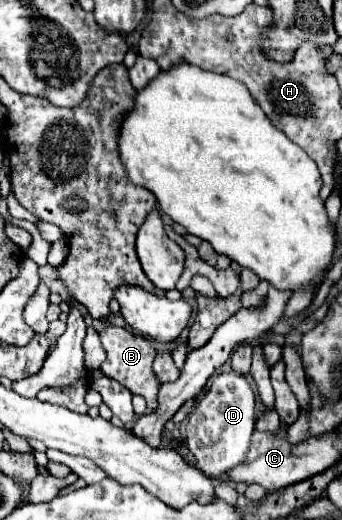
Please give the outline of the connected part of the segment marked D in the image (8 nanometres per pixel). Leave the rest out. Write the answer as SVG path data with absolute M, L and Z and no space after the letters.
M220 373L212 377L210 389L204 391L186 423L186 447L196 459L196 465L210 479L218 479L228 473L228 469L244 463L250 447L250 437L254 431L254 391L244 375Z

